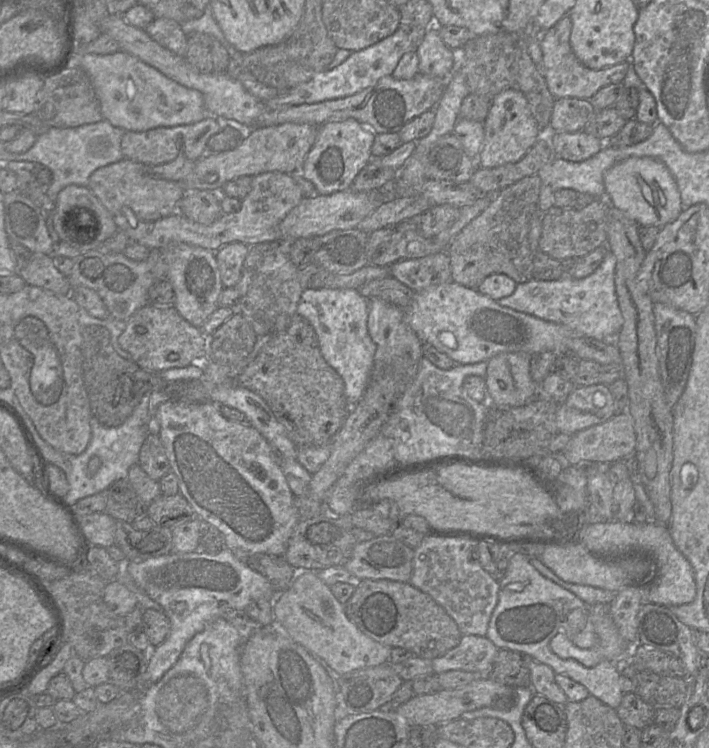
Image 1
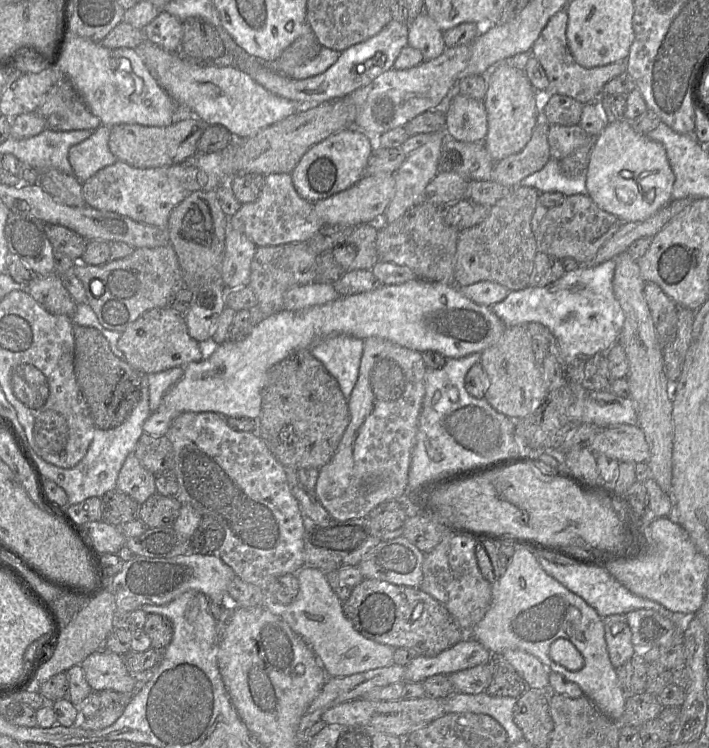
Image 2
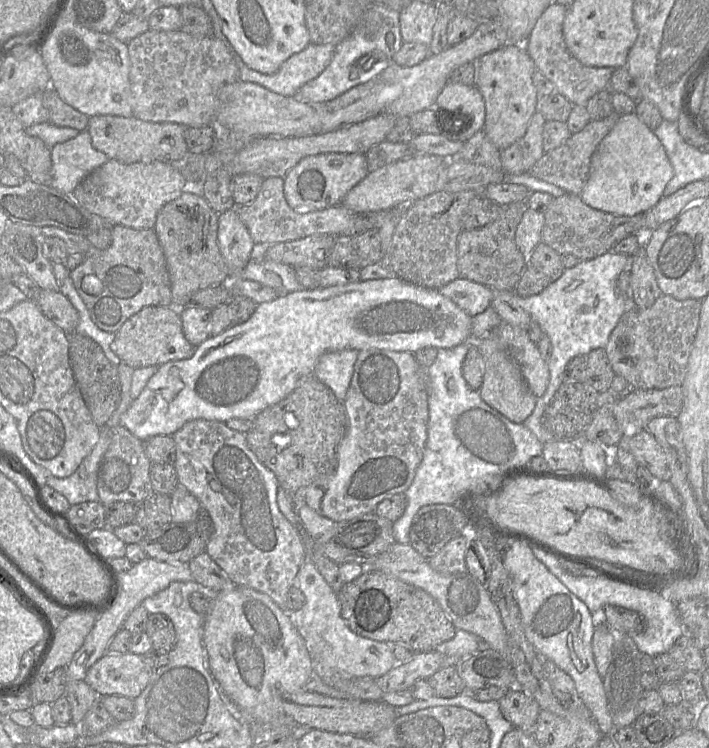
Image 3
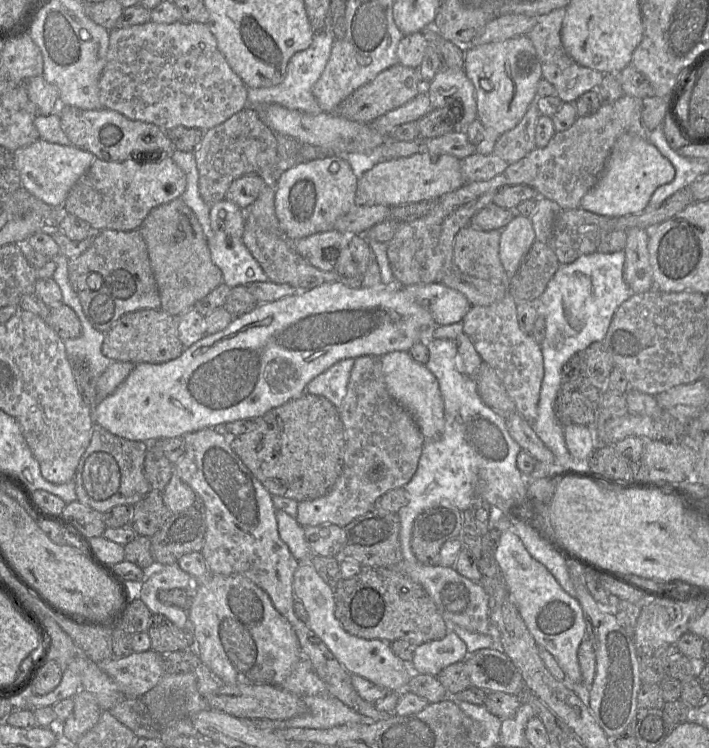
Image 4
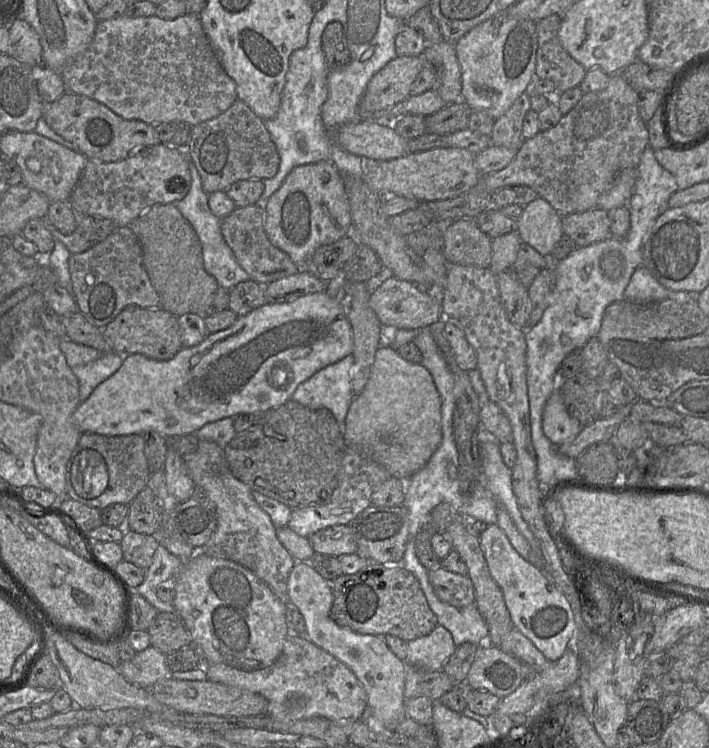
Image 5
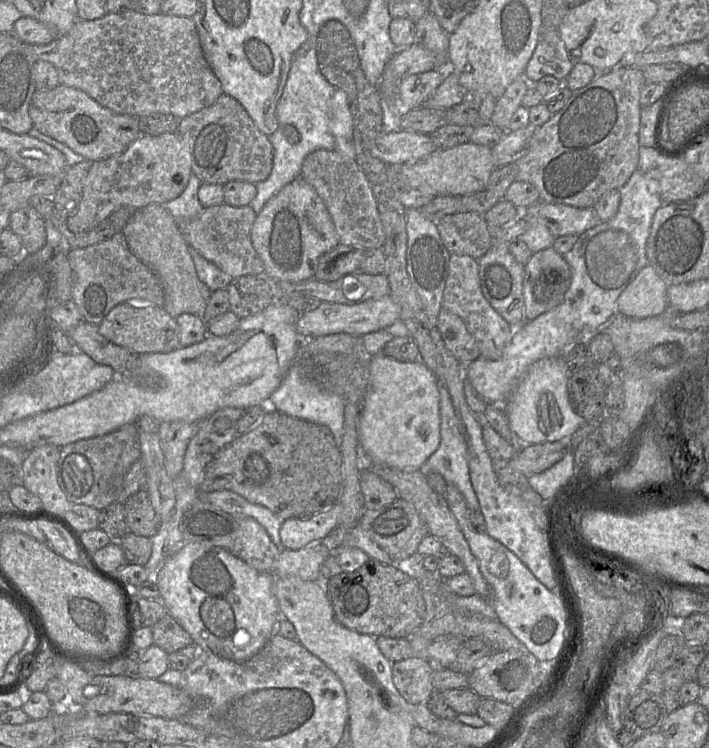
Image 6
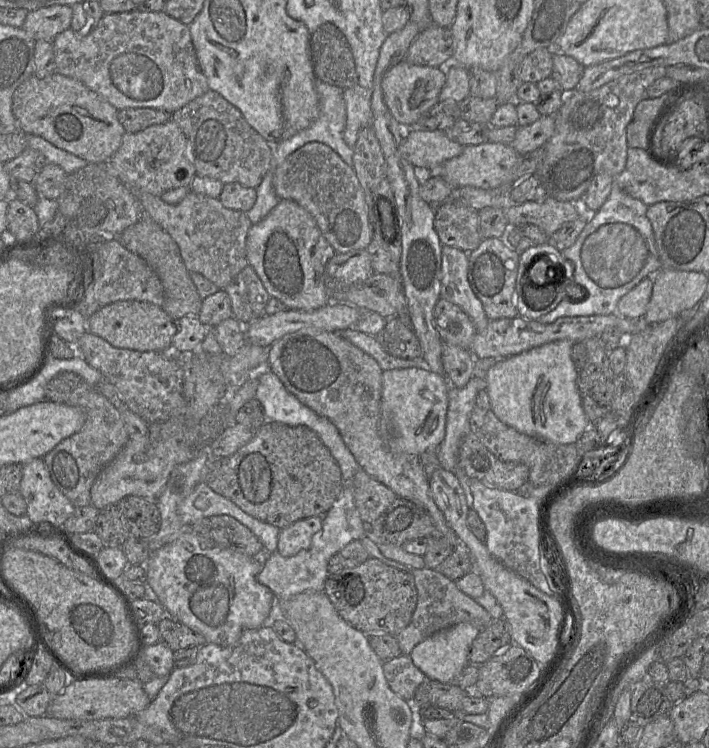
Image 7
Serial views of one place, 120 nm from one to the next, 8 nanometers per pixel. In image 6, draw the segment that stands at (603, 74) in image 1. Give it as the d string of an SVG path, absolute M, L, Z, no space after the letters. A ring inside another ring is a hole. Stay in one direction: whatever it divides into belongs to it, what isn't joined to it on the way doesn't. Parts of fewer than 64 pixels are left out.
M544 29L524 73L530 83L536 83L547 75L563 82L573 66L559 31Z

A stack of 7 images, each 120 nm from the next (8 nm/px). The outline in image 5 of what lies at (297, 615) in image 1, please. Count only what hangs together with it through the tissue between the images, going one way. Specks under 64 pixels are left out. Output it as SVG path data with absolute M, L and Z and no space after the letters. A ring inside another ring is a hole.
M296 562L296 564L293 566L290 574L289 574L289 577L288 577L288 581L287 581L287 591L288 591L288 597L289 597L289 603L292 607L295 607L299 610L299 612L302 614L303 618L304 618L304 621L305 621L305 637L307 639L309 639L313 644L315 644L316 646L318 646L319 648L321 648L322 650L324 650L325 652L327 652L328 654L334 656L336 659L338 659L340 662L344 663L354 674L355 676L357 677L357 679L360 681L360 683L362 684L366 694L367 694L367 704L366 704L366 714L364 715L364 719L359 719L359 720L364 720L367 725L372 728L374 731L394 731L395 728L397 727L397 725L400 723L400 721L406 716L405 715L405 710L404 710L404 704L405 704L405 696L404 696L404 683L405 683L405 671L406 671L406 668L407 668L407 664L400 660L389 648L388 646L386 645L385 641L383 640L383 637L385 635L369 635L369 634L359 634L359 633L356 633L354 631L352 631L351 629L347 628L347 627L341 627L339 625L337 625L335 623L334 620L332 620L332 618L330 617L330 611L331 611L331 608L332 608L332 604L333 604L333 592L332 592L332 585L331 585L332 582L328 582L326 581L323 577L321 577L321 575L313 568L313 566L310 564L310 563L307 563L307 562Z

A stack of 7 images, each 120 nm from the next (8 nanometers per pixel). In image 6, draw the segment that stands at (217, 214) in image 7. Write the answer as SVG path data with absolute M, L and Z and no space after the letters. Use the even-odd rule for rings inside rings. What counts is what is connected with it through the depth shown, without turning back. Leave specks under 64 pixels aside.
M223 203L204 207L199 216L191 220L177 220L177 224L192 250L235 279L245 275L265 275L263 261L251 243L251 229L256 217L257 214L250 205L235 207Z

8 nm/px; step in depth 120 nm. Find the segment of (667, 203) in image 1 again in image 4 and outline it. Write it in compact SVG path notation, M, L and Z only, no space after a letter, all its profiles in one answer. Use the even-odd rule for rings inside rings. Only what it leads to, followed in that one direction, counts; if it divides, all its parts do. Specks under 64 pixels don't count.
M625 133L615 142L600 179L581 199L580 207L608 217L637 214L646 209L654 191L671 182L674 177L675 168L656 146L646 138Z

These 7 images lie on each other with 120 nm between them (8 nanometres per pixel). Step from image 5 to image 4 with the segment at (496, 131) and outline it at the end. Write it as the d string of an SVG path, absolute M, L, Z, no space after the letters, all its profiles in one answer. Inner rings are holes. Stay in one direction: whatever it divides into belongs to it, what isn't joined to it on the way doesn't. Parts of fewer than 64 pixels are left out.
M536 94L520 122L496 140L493 153L509 164L522 159L536 148L535 130L541 115L537 107L539 98Z

